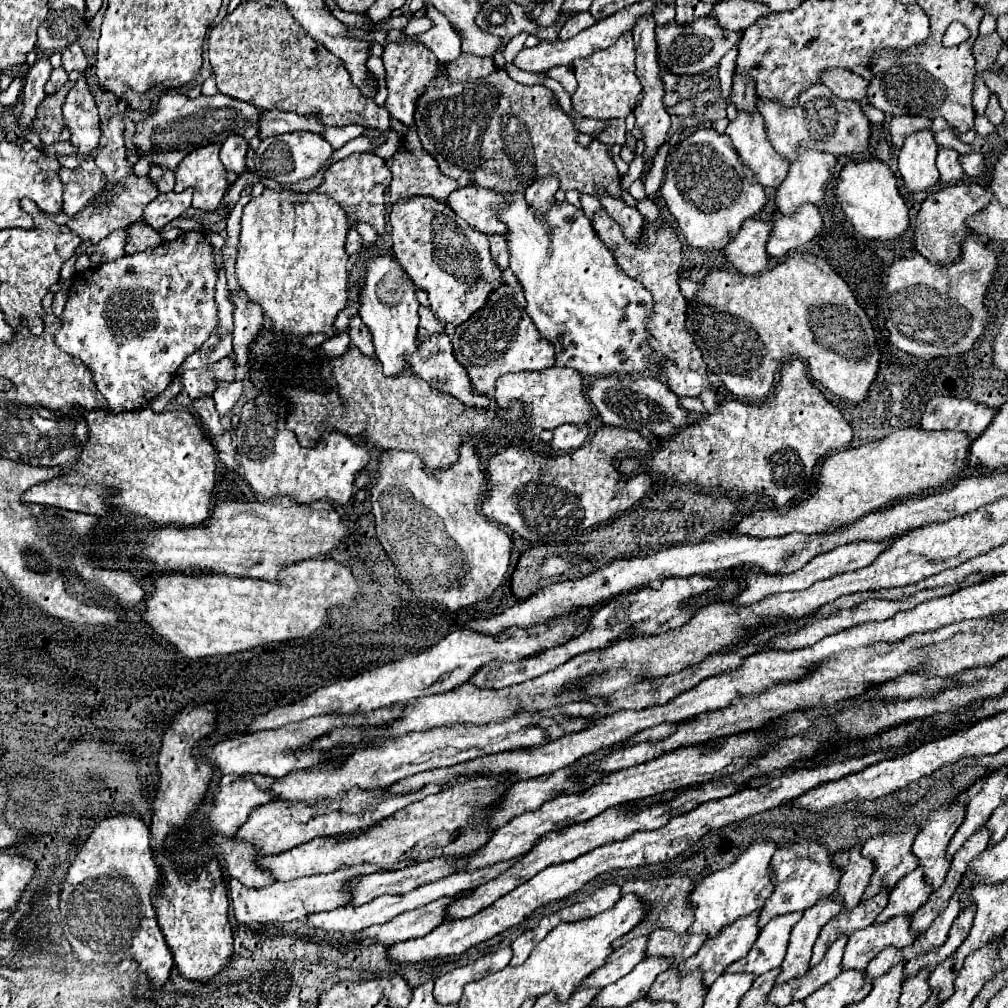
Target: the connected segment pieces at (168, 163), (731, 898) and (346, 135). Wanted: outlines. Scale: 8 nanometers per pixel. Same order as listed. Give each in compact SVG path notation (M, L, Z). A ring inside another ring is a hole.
M164 93L156 103L156 111L136 125L134 145L140 157L144 157L150 165L174 171L180 161L198 147L222 143L232 133L242 135L246 141L256 137L258 111L260 109L256 109L254 105L226 97L222 93L198 99L188 99L180 93Z
M754 841L732 865L704 877L690 895L690 901L694 905L694 923L690 925L688 931L690 933L706 931L708 937L714 937L720 933L722 927L734 923L744 915L750 915L756 909L762 909L764 901L776 887L770 867L774 851L776 851L774 841Z
M347 125L344 127L329 127L320 133L336 151L350 140L360 136L366 129L360 125Z

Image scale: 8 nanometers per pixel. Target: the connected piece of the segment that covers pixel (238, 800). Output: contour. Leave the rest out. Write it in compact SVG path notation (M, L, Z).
M248 773L244 777L224 775L214 799L214 809L210 813L212 827L218 833L234 837L236 829L244 825L252 809L280 799L272 797L272 781L276 779L258 773Z

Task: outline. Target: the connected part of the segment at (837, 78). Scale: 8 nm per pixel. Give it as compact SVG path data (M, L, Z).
M830 69L830 73L824 73L822 81L836 97L840 99L852 99L852 101L862 101L866 97L866 87L868 81L854 75L848 69Z

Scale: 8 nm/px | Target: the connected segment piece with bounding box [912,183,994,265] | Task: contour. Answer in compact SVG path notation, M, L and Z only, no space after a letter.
M956 183L956 185L948 185L940 191L934 191L926 197L926 201L922 203L920 211L918 211L918 219L912 227L914 231L914 249L924 255L930 263L934 265L950 265L954 261L960 259L960 243L964 239L964 235L968 233L964 219L968 215L974 215L976 211L984 209L990 201L992 201L992 191L974 185L974 183Z

